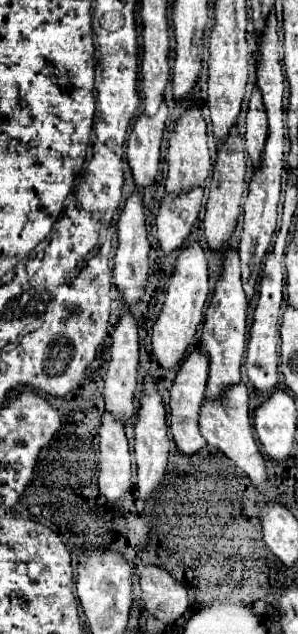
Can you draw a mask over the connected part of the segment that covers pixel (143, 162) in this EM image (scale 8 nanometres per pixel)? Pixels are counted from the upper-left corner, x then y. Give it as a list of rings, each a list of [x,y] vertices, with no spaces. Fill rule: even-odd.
[[[161,105],[161,109],[153,117],[141,113],[135,119],[133,131],[127,141],[127,161],[133,171],[137,191],[147,189],[155,181],[161,165],[161,139],[165,133],[165,121],[167,105]]]

